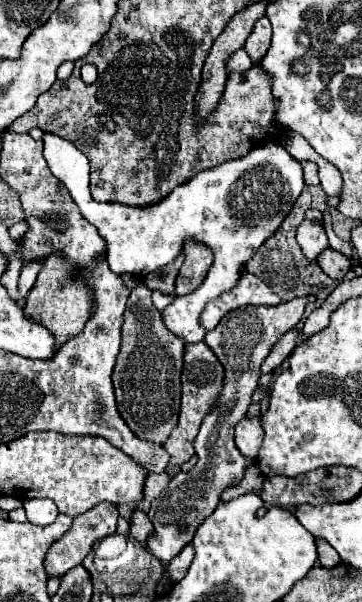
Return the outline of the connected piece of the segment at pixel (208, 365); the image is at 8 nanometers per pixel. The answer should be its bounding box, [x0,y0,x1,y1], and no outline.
[164,342,224,468]

